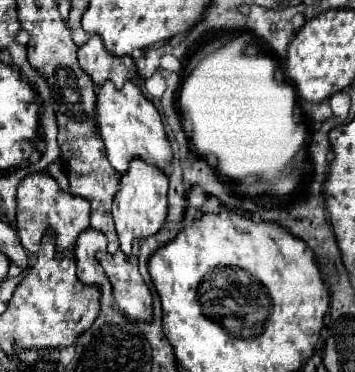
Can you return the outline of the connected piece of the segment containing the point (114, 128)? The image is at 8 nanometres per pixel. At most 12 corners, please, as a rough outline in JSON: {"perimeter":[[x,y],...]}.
{"perimeter":[[131,80],[97,86],[95,122],[123,174],[133,156],[169,172],[153,102]]}

